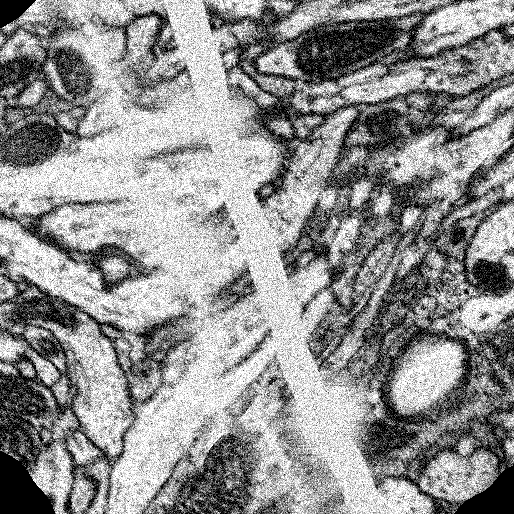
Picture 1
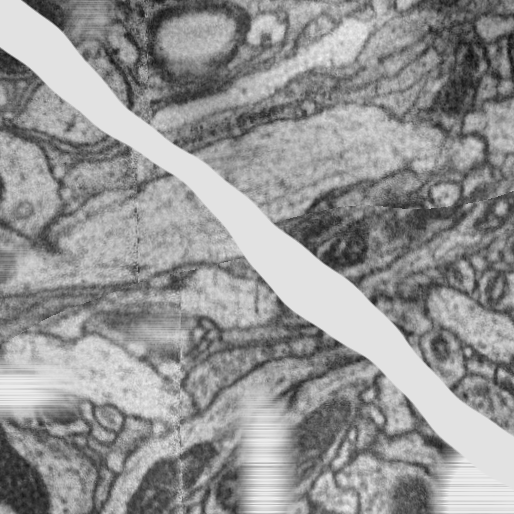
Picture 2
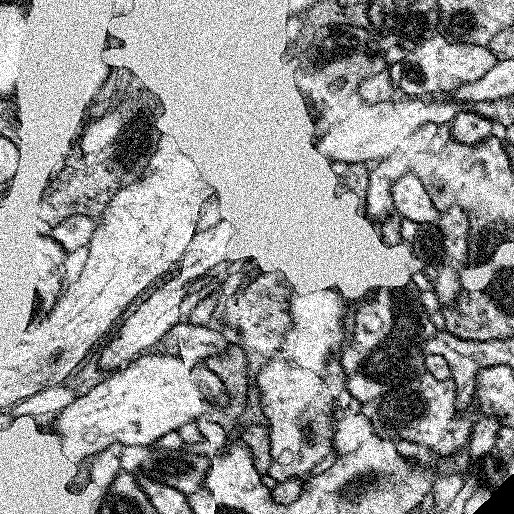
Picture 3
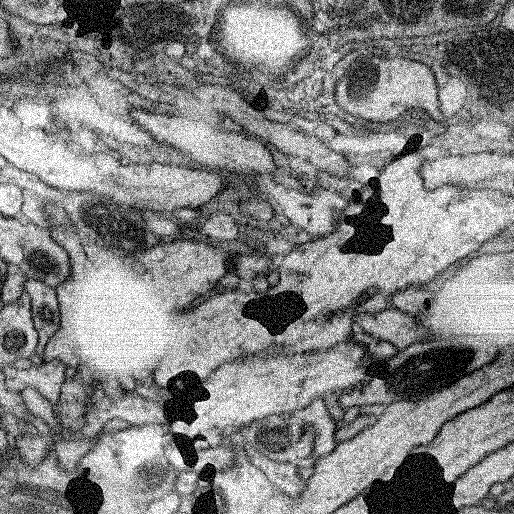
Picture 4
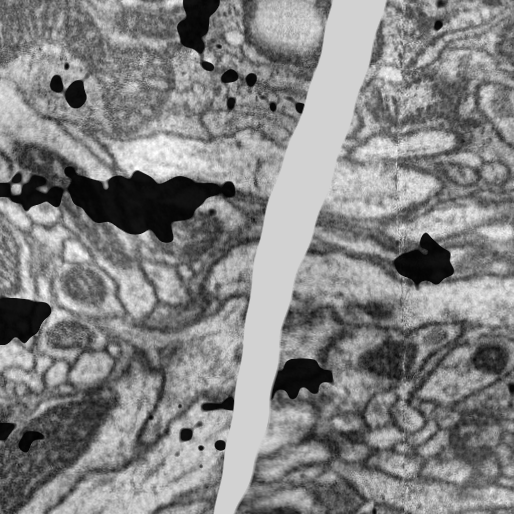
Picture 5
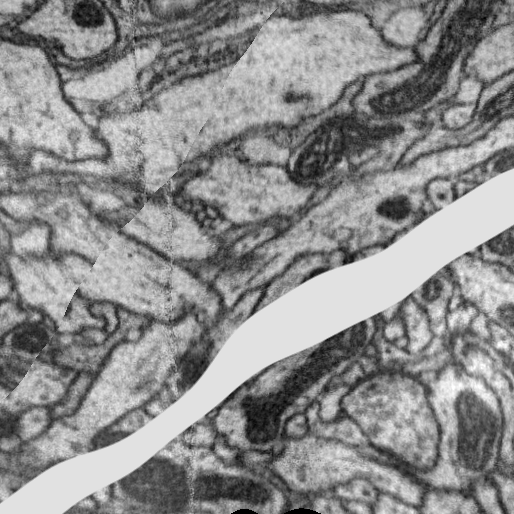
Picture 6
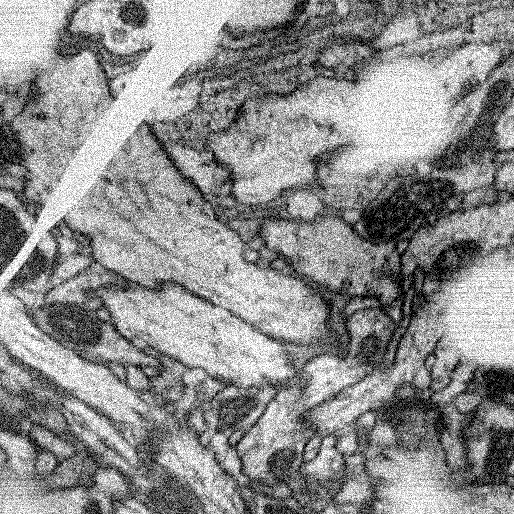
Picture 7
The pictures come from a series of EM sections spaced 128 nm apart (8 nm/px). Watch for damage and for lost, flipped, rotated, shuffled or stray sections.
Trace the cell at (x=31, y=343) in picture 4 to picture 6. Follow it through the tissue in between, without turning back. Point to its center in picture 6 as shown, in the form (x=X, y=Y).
(x=458, y=321)

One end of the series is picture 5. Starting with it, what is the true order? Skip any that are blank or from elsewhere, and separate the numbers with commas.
5, 1, 4, 7, 6, 2, 3

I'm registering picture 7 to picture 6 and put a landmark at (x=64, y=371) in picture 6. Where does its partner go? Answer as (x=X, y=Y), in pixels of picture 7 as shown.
(x=98, y=406)

